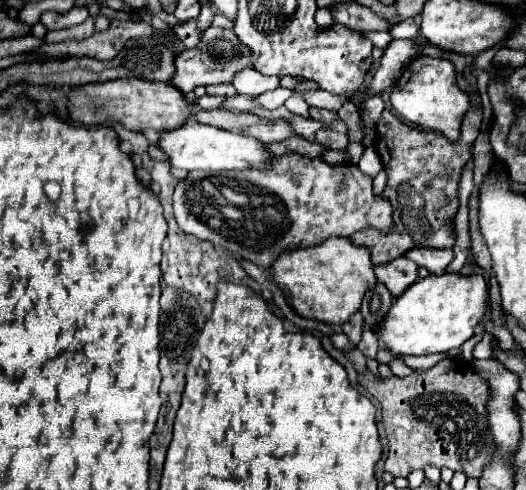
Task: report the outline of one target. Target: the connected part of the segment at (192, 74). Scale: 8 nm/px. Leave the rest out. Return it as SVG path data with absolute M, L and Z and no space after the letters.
M210 26L196 48L186 48L176 58L176 74L170 80L174 86L178 86L184 94L190 94L196 86L208 86L208 84L232 84L234 76L246 68L254 68L254 52L250 52L248 46L244 46L232 30Z

